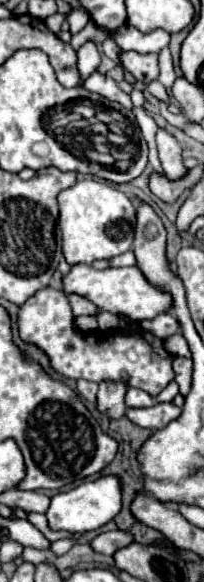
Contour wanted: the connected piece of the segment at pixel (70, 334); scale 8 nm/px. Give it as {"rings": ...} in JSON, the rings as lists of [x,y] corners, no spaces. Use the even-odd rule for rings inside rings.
{"rings":[[[45,287],[31,295],[19,309],[17,329],[25,343],[37,345],[47,357],[53,371],[69,379],[87,381],[121,381],[127,387],[143,389],[151,397],[157,397],[163,387],[173,381],[175,373],[171,369],[173,357],[165,351],[163,341],[147,331],[97,331],[97,333],[77,333],[73,325],[73,311],[67,295],[61,289]]]}

